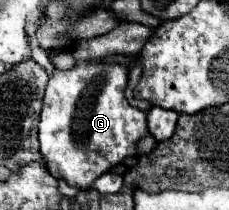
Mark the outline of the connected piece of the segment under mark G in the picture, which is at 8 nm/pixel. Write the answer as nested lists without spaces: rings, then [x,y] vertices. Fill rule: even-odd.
[[[76,64],[72,70],[56,70],[46,86],[44,106],[40,114],[40,152],[46,158],[48,172],[66,180],[70,186],[88,188],[98,176],[120,164],[124,158],[136,156],[138,140],[148,132],[146,114],[128,104],[124,88],[128,84],[128,68],[122,64]]]

